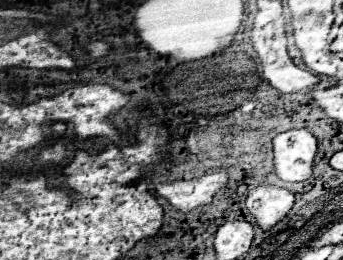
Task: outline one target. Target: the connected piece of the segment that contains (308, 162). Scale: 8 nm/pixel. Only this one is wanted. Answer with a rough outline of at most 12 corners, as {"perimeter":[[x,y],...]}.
{"perimeter":[[309,129],[273,137],[283,181],[311,175],[317,141]]}

